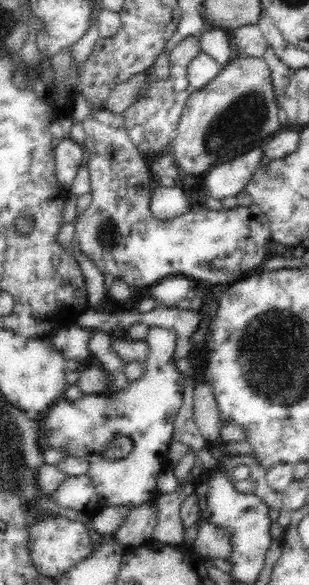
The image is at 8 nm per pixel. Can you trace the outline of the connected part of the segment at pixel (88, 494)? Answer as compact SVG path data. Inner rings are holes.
M87 474L68 476L51 494L51 498L62 506L86 512L89 501L96 498L96 489Z

